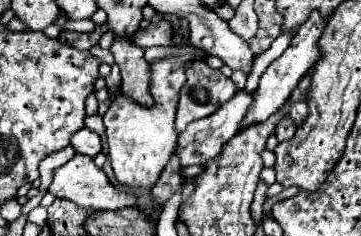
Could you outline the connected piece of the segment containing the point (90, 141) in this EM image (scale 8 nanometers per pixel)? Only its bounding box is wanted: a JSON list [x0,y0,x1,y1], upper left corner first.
[71,128,101,158]

